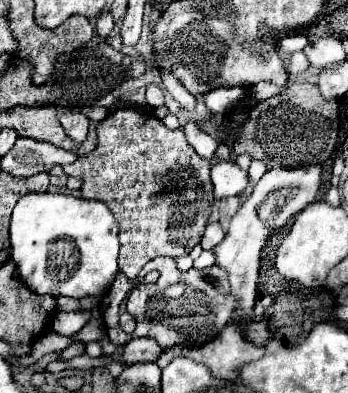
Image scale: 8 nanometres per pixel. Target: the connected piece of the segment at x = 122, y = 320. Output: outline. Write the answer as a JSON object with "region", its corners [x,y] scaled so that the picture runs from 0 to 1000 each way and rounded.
{"region":[[[356,763],[342,784],[342,832],[359,842],[359,847],[376,847],[388,837],[388,812],[365,796],[362,763]]]}

